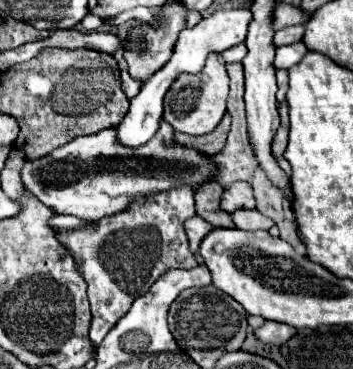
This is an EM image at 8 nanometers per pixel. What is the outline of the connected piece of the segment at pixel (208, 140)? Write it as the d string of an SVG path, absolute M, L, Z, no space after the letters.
M225 115L213 133L203 135L203 137L193 137L193 135L183 135L183 133L175 131L175 141L181 143L183 147L197 149L199 153L205 153L207 157L211 157L211 155L219 153L219 149L225 145L227 133L229 133L229 125L231 125L231 117Z

